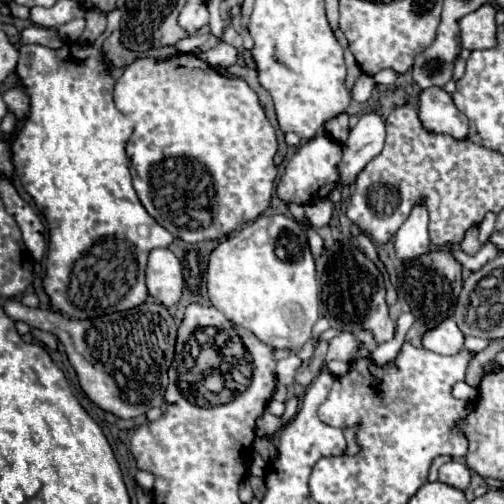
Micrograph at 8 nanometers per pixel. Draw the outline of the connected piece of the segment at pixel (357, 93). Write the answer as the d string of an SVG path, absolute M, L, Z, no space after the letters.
M363 74L363 76L355 82L355 88L353 88L353 100L355 100L355 102L367 102L369 96L371 96L371 92L373 92L373 88L375 88L373 78L367 76L367 74Z

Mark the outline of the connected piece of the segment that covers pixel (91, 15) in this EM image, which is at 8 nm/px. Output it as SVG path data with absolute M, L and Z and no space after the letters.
M95 10L95 12L87 12L87 16L85 16L85 20L87 20L87 28L85 28L85 32L83 32L83 36L79 38L79 42L83 42L83 44L91 44L103 30L105 30L105 24L107 24L107 20L105 20L105 12L99 12L99 10Z

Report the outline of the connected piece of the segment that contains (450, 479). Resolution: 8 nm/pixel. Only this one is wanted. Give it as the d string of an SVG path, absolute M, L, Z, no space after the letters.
M453 458L453 462L447 462L439 468L439 482L455 486L459 490L465 490L469 486L469 478L471 478L469 466L459 458Z

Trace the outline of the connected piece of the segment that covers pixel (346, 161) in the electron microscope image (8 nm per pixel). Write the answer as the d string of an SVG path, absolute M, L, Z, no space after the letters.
M371 110L359 116L357 126L349 132L343 144L343 160L339 164L339 182L351 184L357 174L373 160L385 144L385 120L379 112Z

